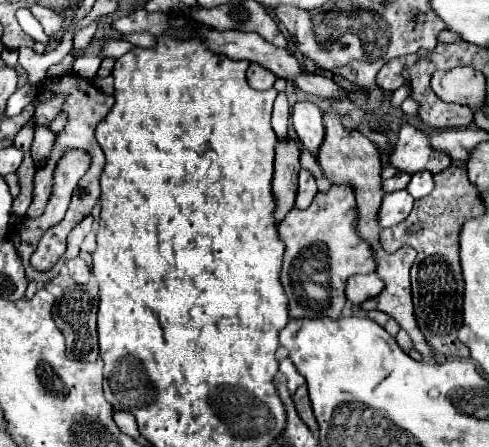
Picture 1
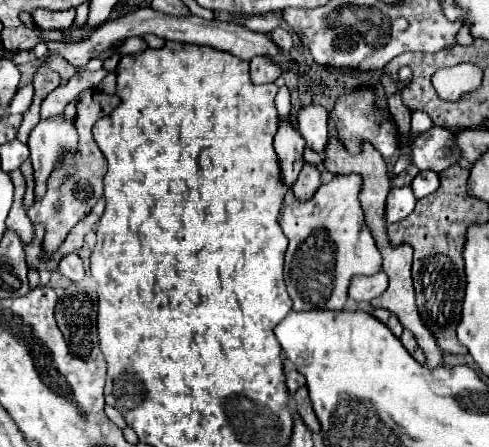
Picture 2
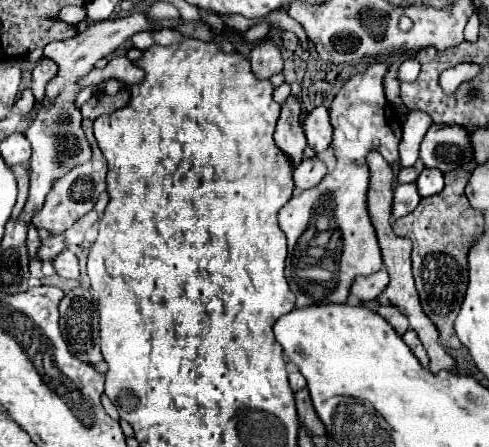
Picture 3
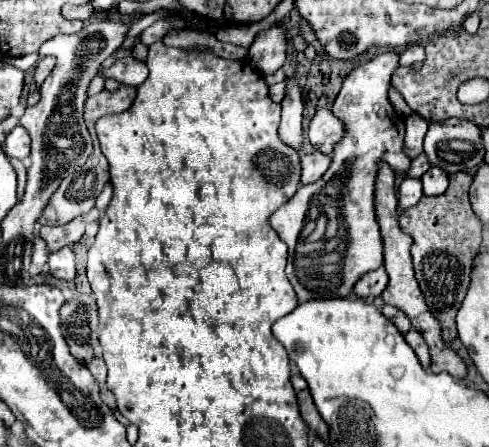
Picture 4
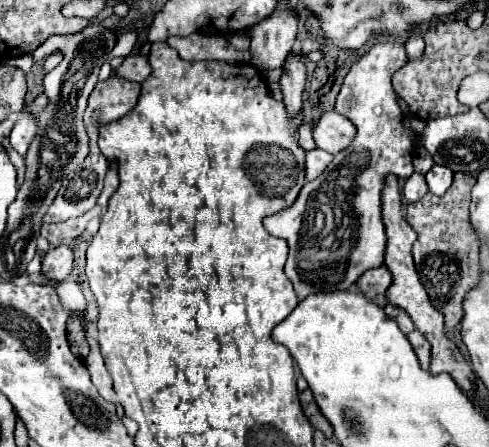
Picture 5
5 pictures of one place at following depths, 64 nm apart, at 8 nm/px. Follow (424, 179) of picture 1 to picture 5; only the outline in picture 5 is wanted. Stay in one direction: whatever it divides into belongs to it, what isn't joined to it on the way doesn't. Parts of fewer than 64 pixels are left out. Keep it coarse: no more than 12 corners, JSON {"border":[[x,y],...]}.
{"border":[[434,164],[426,174],[428,190],[436,196],[450,188],[450,168]]}

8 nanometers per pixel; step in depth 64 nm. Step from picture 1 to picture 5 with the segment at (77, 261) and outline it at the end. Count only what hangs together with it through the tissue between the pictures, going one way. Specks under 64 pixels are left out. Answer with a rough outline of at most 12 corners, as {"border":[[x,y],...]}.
{"border":[[50,248],[42,272],[64,282],[72,272],[72,248]]}

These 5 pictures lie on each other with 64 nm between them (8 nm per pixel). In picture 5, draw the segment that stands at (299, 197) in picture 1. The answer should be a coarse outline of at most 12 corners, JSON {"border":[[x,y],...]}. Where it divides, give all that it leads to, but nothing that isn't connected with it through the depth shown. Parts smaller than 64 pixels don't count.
{"border":[[320,148],[306,152],[306,180],[316,180],[332,154]]}

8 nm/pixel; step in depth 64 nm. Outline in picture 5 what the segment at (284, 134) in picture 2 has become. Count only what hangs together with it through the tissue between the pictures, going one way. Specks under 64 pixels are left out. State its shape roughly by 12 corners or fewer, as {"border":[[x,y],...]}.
{"border":[[302,56],[286,60],[280,78],[288,116],[302,110],[306,68]]}

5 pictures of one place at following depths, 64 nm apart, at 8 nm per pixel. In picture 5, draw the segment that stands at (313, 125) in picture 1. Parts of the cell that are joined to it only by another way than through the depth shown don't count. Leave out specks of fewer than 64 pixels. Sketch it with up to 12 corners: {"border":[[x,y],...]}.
{"border":[[334,110],[312,128],[316,146],[338,154],[356,128]]}

